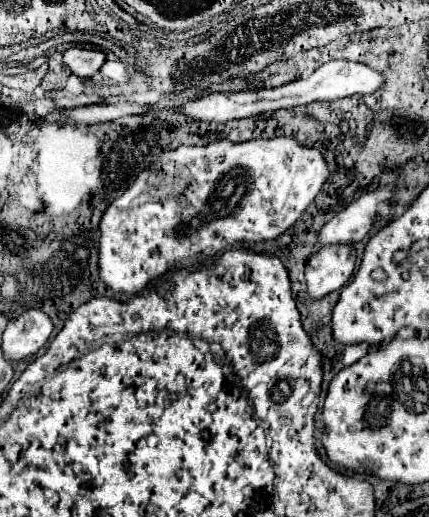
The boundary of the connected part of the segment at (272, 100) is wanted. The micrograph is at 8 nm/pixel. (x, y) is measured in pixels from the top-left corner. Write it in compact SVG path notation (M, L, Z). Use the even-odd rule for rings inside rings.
M330 61L318 67L310 77L298 79L274 89L254 89L254 91L240 91L240 93L210 93L200 99L188 101L178 107L170 107L174 113L188 115L196 121L216 121L216 123L228 123L234 119L244 117L256 117L262 113L274 113L280 109L294 109L300 105L308 105L314 101L334 101L350 95L364 95L374 93L382 85L382 75L362 63L350 63L350 61Z

